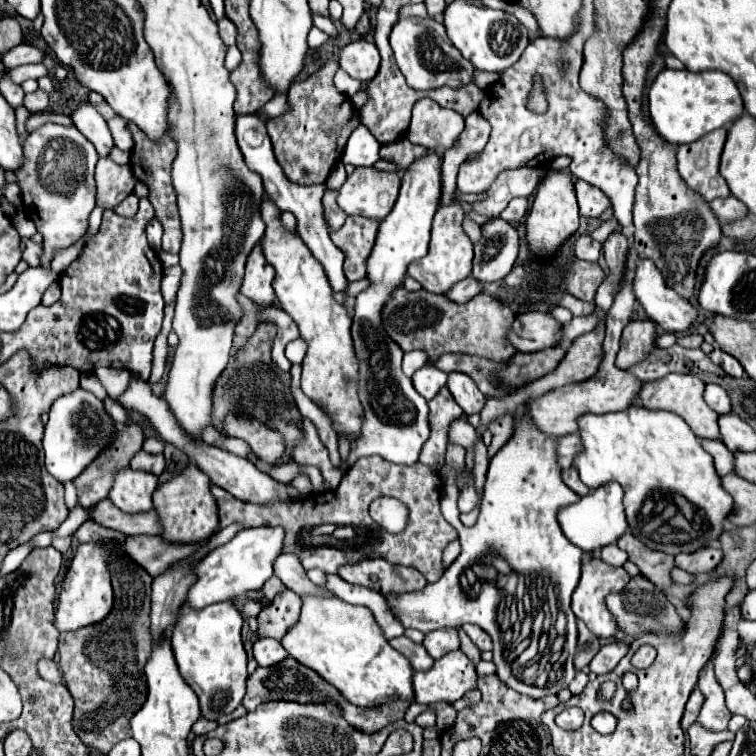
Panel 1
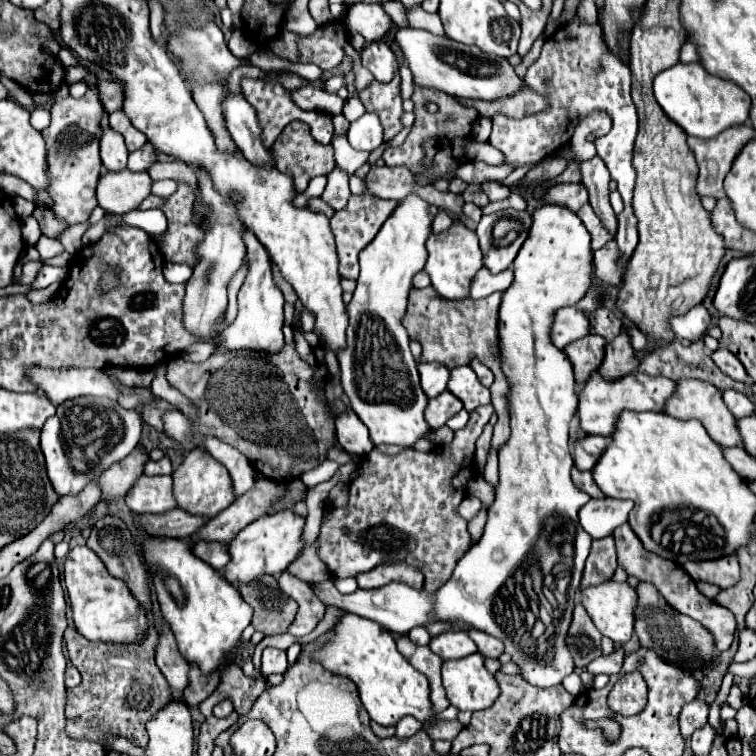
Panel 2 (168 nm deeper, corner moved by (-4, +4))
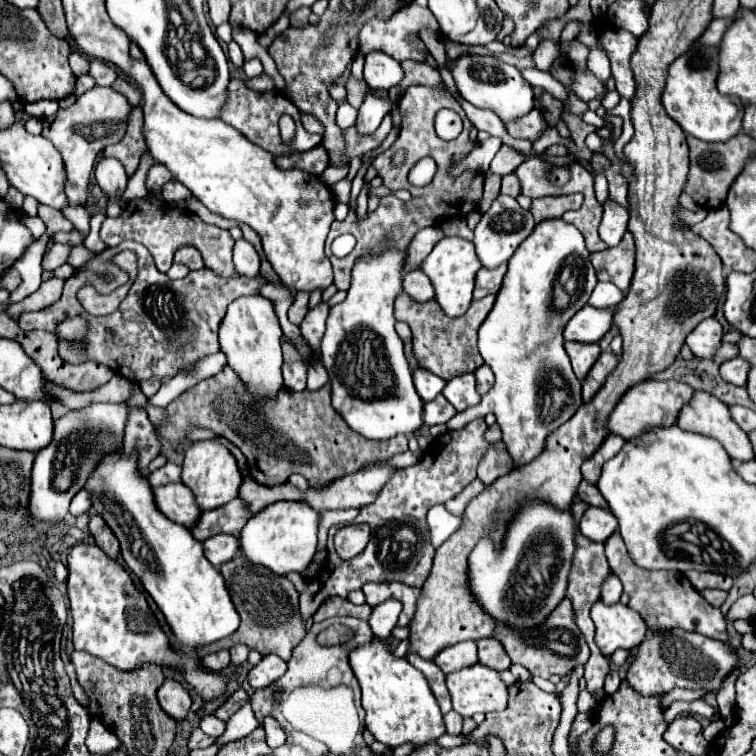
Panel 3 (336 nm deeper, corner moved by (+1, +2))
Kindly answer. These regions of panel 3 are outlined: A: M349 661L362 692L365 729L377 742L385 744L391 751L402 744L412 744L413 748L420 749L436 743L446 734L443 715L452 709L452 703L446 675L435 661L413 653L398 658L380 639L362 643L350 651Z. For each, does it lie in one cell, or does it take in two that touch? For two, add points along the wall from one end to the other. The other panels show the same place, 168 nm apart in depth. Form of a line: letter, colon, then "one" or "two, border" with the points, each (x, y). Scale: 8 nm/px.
A: two, border (405, 657), (425, 678), (442, 715)

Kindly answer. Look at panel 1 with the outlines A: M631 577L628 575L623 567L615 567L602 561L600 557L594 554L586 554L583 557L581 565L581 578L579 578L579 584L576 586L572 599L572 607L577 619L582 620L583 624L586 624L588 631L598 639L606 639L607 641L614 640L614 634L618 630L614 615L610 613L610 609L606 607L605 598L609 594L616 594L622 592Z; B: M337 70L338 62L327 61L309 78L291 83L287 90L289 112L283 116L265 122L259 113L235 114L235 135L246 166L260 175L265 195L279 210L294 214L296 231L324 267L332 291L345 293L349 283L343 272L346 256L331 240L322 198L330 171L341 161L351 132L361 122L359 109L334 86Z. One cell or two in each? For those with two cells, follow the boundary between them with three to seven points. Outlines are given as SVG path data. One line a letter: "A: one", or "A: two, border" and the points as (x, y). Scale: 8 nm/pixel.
A: one
B: two, border (266, 122), (266, 133), (269, 136), (275, 160), (283, 174), (293, 183), (324, 183)

